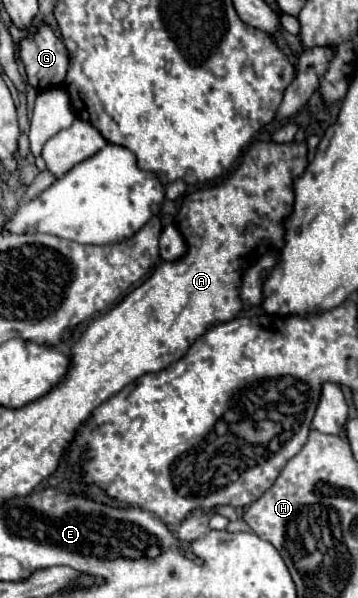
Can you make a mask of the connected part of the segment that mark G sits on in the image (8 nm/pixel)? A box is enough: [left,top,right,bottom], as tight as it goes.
[19,23,71,91]

